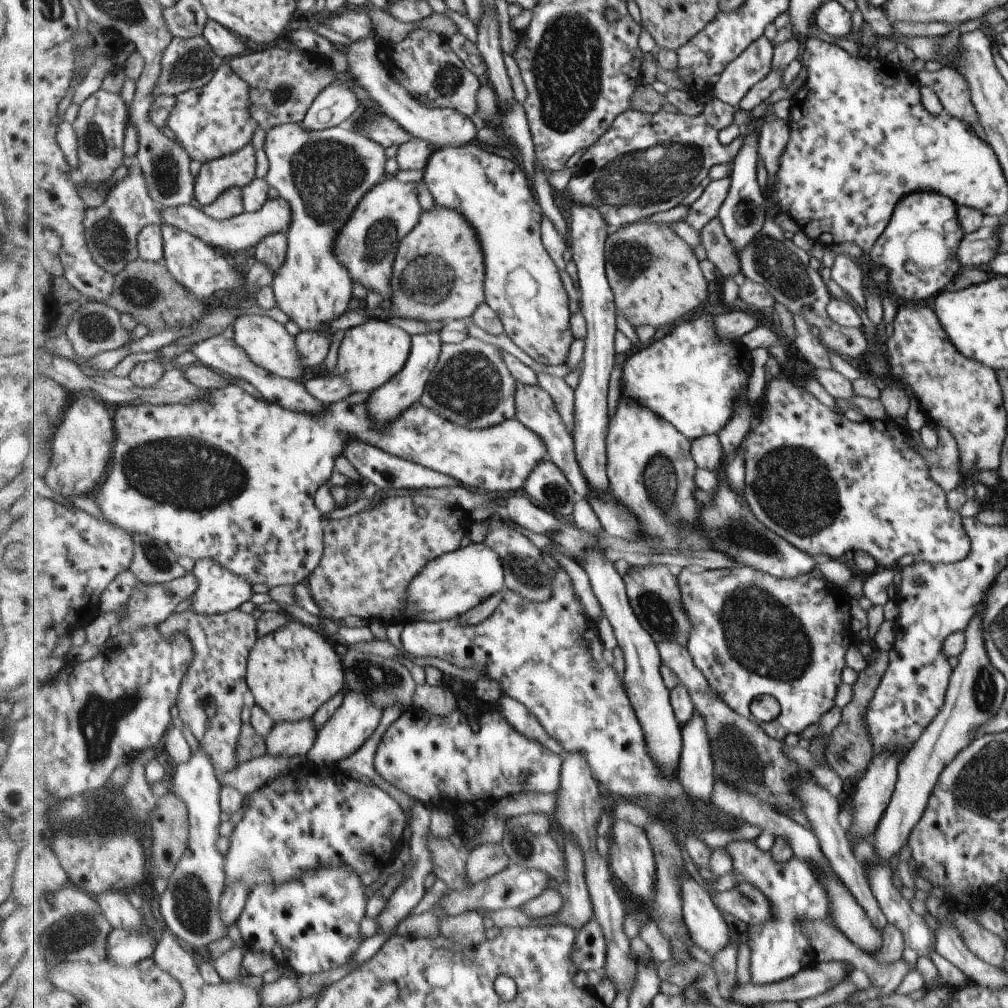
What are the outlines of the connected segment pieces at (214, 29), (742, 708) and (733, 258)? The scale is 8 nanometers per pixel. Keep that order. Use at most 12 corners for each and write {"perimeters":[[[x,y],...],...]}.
{"perimeters":[[[209,20],[203,36],[223,59],[247,52],[245,38]],[[684,567],[688,650],[732,710],[803,732],[834,708],[850,596]],[[719,218],[703,228],[708,259],[723,278],[743,273]]]}

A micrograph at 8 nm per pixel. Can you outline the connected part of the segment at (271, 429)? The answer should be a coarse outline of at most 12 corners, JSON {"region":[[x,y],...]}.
{"region":[[233,382],[129,404],[103,521],[299,585],[355,440],[489,496],[548,458],[517,418],[299,414]]}

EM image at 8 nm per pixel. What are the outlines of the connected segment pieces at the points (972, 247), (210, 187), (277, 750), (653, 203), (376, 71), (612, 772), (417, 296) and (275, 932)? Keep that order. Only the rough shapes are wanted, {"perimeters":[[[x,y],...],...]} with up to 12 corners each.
{"perimeters":[[[997,226],[963,233],[955,258],[961,267],[991,262]],[[252,145],[207,162],[196,177],[196,200],[218,201],[251,184],[258,159]],[[313,718],[275,723],[265,738],[271,756],[308,756]],[[771,70],[737,108],[634,108],[560,194],[618,229],[675,209],[743,148],[719,132],[783,86]],[[373,34],[342,45],[346,71],[411,136],[439,147],[477,138],[469,116],[415,100],[376,55]],[[569,574],[404,651],[479,668],[602,789],[689,800],[649,755]],[[437,205],[401,242],[394,317],[471,320],[486,258],[469,220]],[[353,866],[257,884],[236,923],[247,950],[299,974],[361,948]]]}

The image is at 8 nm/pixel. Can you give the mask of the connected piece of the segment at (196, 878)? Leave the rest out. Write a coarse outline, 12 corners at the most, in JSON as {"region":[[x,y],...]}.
{"region":[[202,745],[176,766],[189,848],[160,895],[168,930],[206,955],[227,936],[220,790]]}

